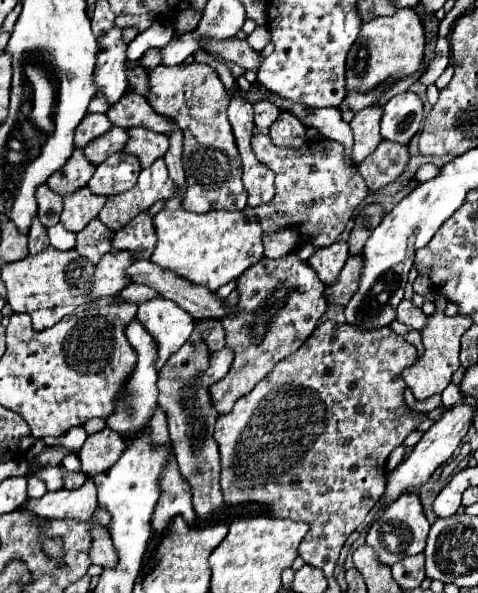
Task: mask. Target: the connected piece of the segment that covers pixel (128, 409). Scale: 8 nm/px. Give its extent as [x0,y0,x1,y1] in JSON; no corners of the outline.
[107,319,159,435]

